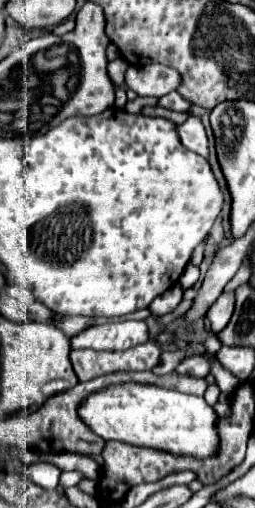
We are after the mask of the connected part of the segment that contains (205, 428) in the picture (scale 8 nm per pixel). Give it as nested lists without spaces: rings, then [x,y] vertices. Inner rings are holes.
[[[126,382],[104,388],[82,402],[80,418],[104,440],[118,440],[132,446],[154,448],[174,456],[190,456],[198,460],[218,456],[220,450],[218,414],[210,404],[206,404],[204,398],[150,384]]]

